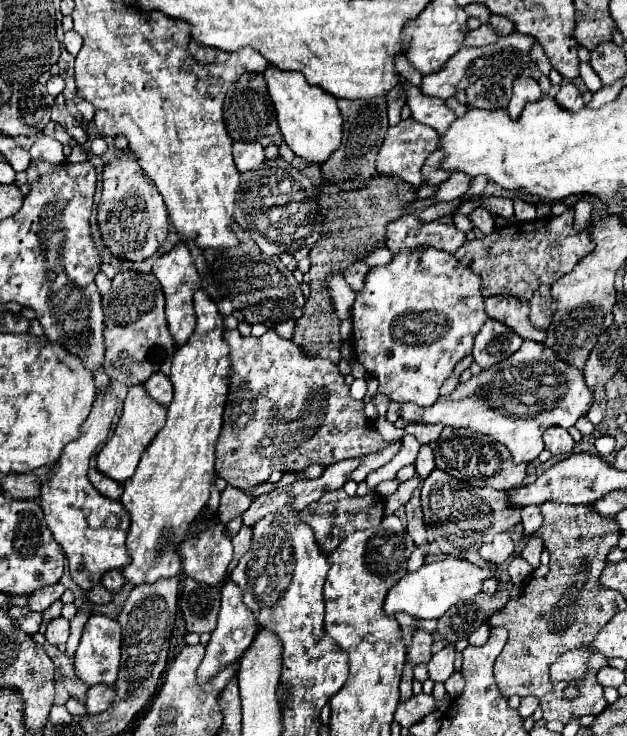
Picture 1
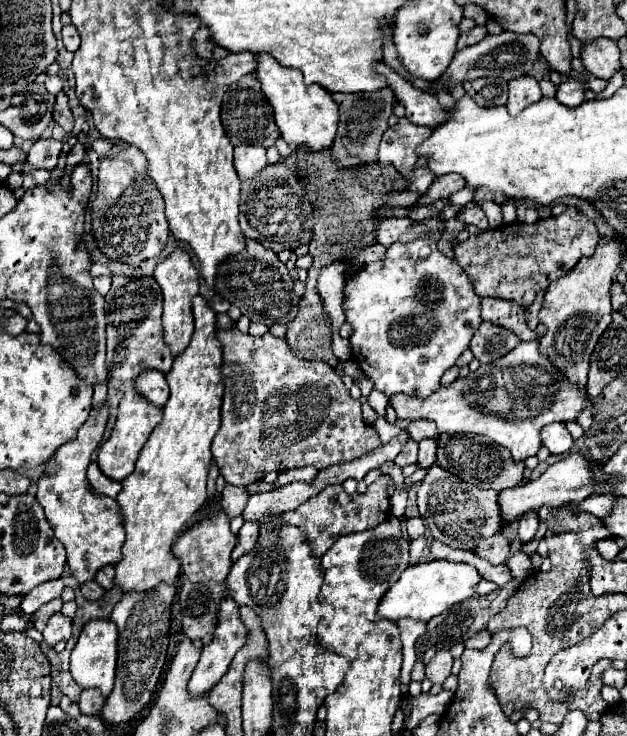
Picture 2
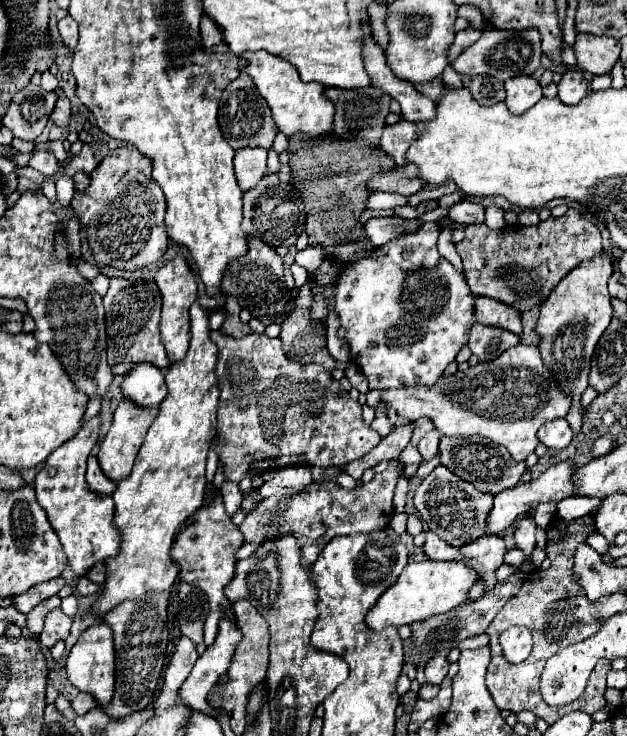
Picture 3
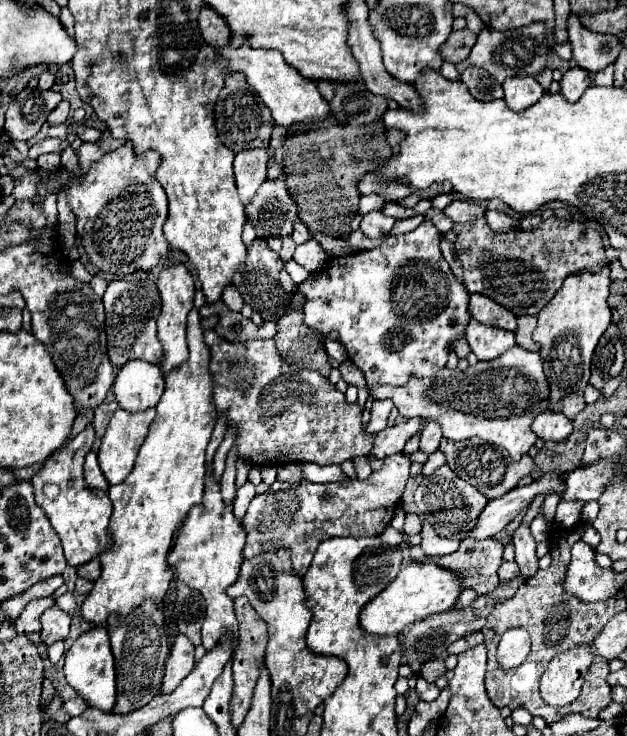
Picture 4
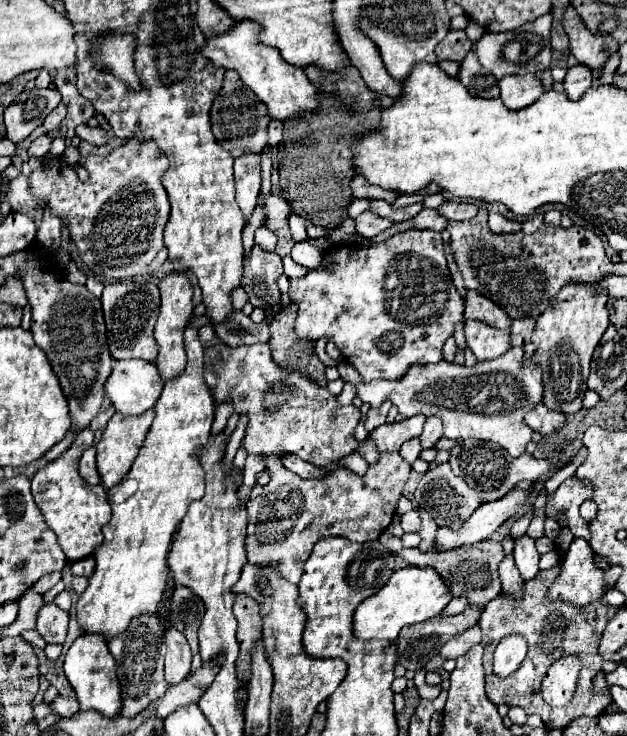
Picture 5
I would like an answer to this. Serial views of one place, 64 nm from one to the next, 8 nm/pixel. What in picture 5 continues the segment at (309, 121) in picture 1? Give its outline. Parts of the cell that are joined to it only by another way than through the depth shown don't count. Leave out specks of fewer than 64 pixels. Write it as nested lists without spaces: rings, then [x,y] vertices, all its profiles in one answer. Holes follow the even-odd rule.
[[[252,20],[238,22],[228,30],[224,36],[216,36],[212,40],[206,40],[204,56],[212,60],[216,68],[224,70],[236,70],[244,84],[256,92],[256,96],[268,106],[268,112],[274,120],[288,120],[288,118],[300,118],[306,112],[316,112],[318,108],[318,98],[316,98],[316,88],[308,80],[302,68],[294,68],[284,62],[280,52],[276,48],[264,46],[258,42],[260,26]]]

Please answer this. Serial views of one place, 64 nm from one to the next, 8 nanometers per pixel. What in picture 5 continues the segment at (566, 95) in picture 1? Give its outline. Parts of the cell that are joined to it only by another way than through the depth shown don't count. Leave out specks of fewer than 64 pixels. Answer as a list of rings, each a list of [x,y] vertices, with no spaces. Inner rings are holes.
[[[576,64],[572,68],[568,68],[566,78],[564,78],[564,92],[570,100],[580,100],[582,94],[586,92],[586,88],[592,86],[592,70],[584,68],[582,64]]]

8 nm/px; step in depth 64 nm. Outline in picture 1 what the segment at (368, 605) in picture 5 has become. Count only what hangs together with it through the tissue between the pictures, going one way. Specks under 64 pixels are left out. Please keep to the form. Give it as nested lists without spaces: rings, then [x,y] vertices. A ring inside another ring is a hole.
[[[446,558],[436,560],[430,564],[424,564],[418,572],[406,574],[400,578],[388,592],[388,600],[384,604],[386,614],[406,612],[416,618],[438,618],[444,616],[450,606],[454,606],[460,600],[468,600],[476,596],[482,588],[482,582],[492,578],[492,570],[488,564],[476,566],[464,558]]]

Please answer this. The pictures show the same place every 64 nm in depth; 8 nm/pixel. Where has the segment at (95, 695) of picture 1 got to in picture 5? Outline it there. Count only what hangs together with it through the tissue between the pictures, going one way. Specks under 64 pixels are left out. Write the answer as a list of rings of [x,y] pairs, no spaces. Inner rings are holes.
[[[56,696],[56,700],[52,702],[54,710],[60,716],[74,716],[76,712],[80,712],[80,704],[76,698],[66,698],[66,696]]]

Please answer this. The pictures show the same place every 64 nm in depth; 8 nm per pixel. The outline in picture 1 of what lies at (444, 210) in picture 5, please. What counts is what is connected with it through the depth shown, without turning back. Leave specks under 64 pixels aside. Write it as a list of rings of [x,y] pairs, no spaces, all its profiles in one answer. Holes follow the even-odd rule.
[[[476,208],[476,210],[470,214],[470,218],[472,218],[474,226],[476,226],[480,232],[484,232],[484,234],[492,234],[492,232],[496,230],[494,218],[492,218],[492,214],[490,214],[486,208]]]

